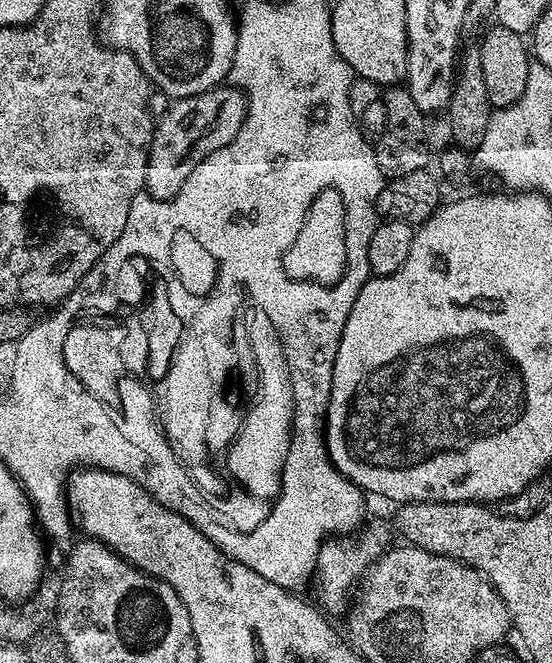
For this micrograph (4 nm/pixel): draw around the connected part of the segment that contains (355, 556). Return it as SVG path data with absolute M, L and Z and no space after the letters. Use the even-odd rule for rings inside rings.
M380 520L374 521L373 524L368 522L351 538L329 538L320 547L320 553L316 559L316 571L312 573L310 588L311 591L316 591L315 603L329 617L343 617L347 613L350 607L350 597L364 573L378 557L383 556L389 550L393 543L391 540L394 532L389 525L388 528Z

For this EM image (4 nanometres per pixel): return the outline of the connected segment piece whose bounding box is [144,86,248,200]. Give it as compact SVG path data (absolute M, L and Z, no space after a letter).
M217 86L208 92L177 99L164 117L155 121L152 129L152 145L146 166L144 186L153 200L169 200L182 190L186 178L214 150L222 150L242 130L242 122L248 113L248 98L239 88Z

